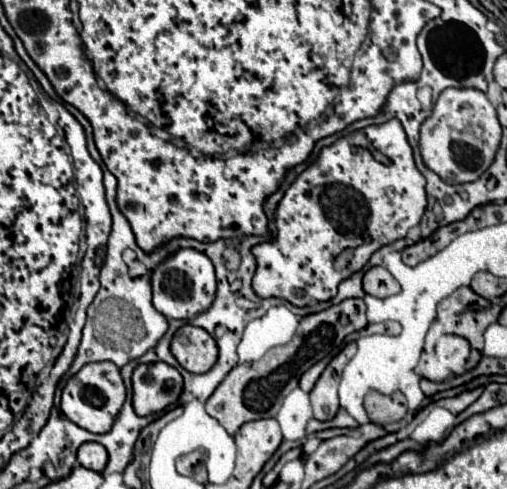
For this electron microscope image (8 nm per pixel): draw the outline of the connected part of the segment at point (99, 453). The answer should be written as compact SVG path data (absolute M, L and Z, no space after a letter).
M84 443L78 449L78 463L86 469L102 473L108 463L108 453L100 443Z

